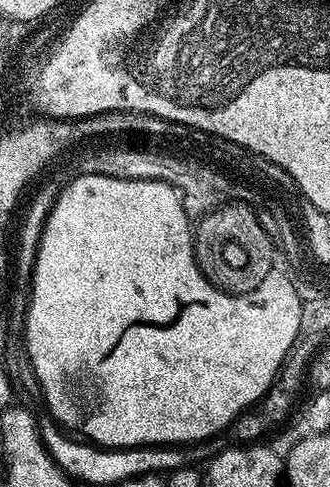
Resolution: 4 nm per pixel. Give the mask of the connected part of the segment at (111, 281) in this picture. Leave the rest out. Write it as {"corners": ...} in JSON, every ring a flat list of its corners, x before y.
{"corners":[[83,175,71,178,57,197,44,231,41,232,37,248,36,266,32,277,32,299,26,317,25,345,29,351,30,363,37,376,40,394,45,394,48,414,62,427,88,442,106,449,132,449,150,445,184,445,212,440,226,430,229,424,243,411,248,411,281,370,281,362,294,350,299,321,301,320,301,299,288,280,284,270,277,269,269,274,264,283,247,295,229,295,209,282,196,261,193,249,194,228,189,227,190,212,185,210,185,200,177,188,154,179,120,179,102,175]]}

